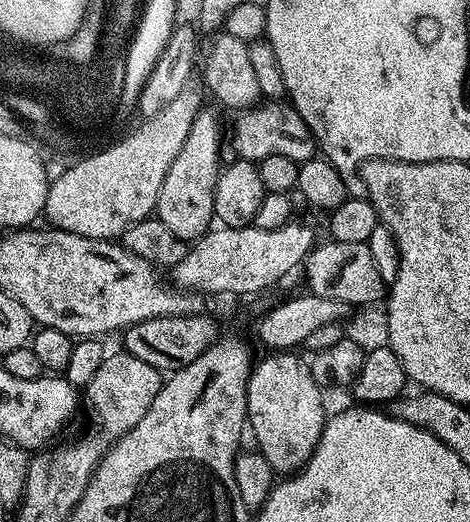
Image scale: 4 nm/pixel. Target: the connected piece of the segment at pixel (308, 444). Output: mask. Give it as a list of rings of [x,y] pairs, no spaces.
[[[275,351],[264,361],[254,364],[251,378],[247,381],[247,419],[249,429],[255,432],[258,452],[265,455],[272,469],[279,475],[294,475],[313,455],[317,443],[323,438],[325,424],[325,393],[318,381],[313,379],[311,366],[298,357],[295,351]]]

